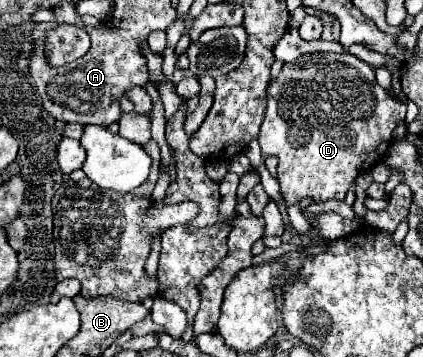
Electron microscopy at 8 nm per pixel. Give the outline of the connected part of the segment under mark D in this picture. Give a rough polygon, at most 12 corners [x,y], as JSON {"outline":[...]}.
{"outline":[[349,52],[267,88],[261,156],[287,204],[343,200],[405,104]]}

